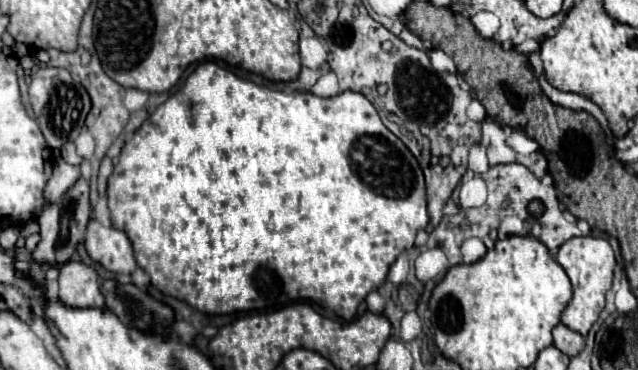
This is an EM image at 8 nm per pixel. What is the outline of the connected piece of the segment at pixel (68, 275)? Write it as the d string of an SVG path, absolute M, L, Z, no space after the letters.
M66 261L60 265L60 299L70 307L102 307L100 275L92 265L82 261Z

